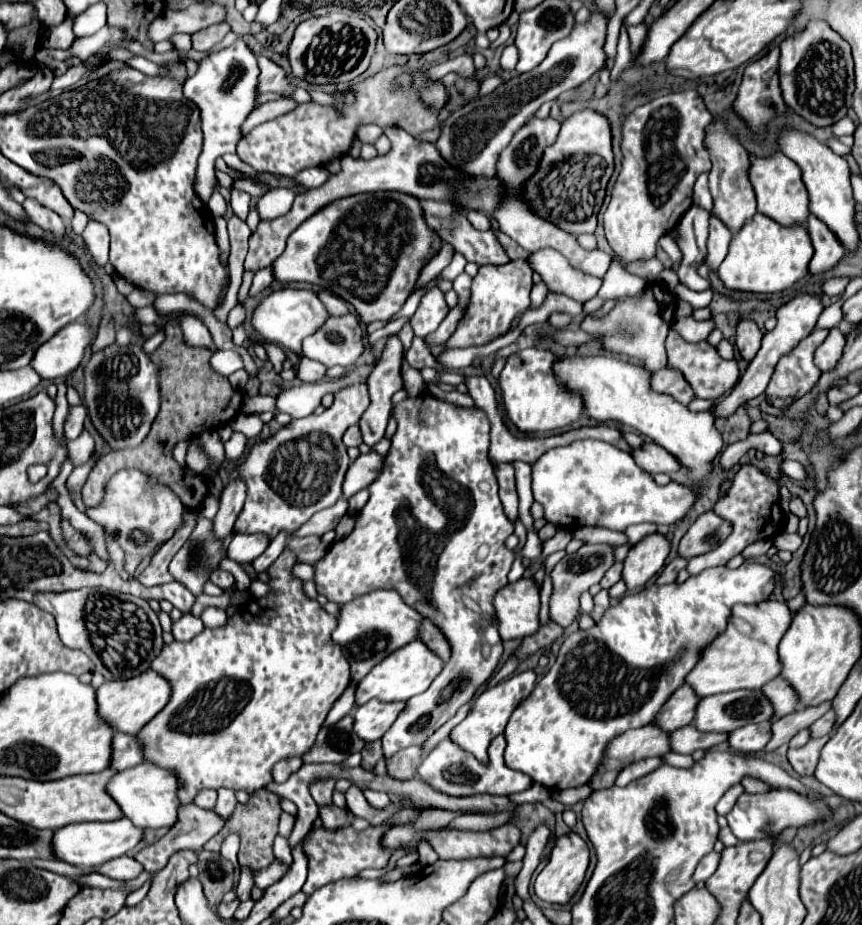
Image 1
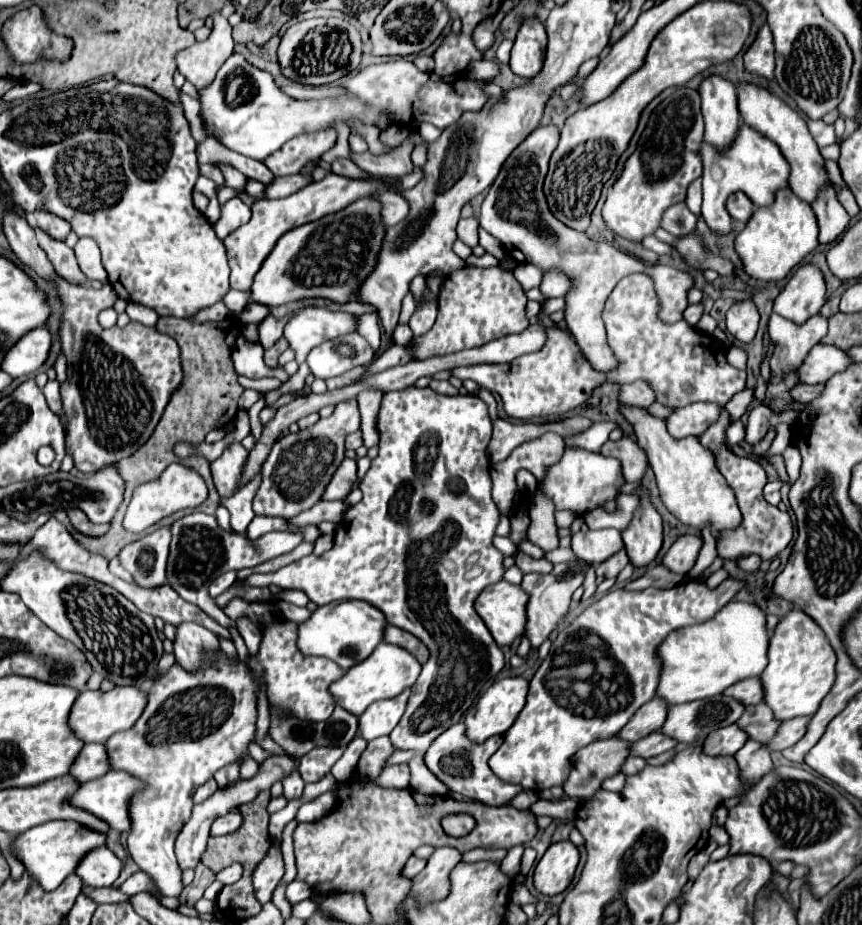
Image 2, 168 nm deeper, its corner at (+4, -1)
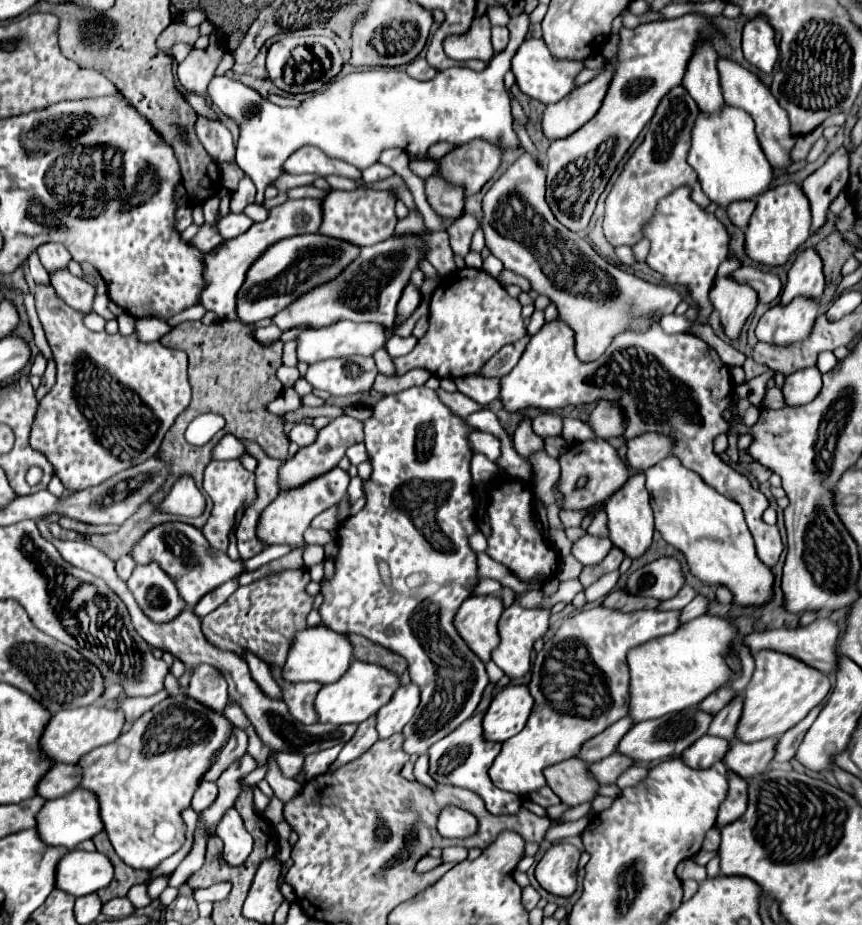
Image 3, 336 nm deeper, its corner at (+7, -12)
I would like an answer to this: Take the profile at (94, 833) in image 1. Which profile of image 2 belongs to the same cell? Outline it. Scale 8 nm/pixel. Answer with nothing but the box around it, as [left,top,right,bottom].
[10,821,104,891]

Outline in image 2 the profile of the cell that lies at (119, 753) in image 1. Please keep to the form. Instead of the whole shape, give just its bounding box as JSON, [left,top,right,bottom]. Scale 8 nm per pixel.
[70,743,110,783]

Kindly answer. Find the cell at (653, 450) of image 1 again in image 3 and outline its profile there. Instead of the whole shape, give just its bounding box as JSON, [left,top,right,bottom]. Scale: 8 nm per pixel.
[559,438,631,510]

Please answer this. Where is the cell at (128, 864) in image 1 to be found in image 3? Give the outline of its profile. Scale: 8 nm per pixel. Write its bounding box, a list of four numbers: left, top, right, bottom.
[57,850,113,896]

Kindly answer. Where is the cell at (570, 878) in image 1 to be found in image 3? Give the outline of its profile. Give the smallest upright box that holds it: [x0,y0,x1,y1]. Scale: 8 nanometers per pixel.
[535,842,579,896]

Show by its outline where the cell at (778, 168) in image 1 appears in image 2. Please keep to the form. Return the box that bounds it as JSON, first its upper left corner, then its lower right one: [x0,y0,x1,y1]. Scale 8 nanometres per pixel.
[700,125,790,235]

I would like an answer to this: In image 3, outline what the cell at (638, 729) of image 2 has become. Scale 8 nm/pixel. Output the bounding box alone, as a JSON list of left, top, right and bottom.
[579,716,633,764]

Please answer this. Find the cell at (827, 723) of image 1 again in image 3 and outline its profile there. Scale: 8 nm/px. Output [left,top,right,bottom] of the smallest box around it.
[723,740,777,778]

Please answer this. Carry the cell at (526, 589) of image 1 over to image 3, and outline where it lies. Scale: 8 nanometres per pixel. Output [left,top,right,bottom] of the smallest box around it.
[455,596,503,662]

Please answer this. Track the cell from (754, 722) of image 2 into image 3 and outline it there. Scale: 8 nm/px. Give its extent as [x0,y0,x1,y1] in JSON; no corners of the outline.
[709,698,743,742]

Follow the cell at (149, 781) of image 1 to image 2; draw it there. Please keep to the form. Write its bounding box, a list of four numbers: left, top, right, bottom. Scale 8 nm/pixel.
[70,771,138,833]

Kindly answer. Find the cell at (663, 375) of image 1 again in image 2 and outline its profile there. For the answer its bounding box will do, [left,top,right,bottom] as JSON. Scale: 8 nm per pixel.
[618,381,654,407]

